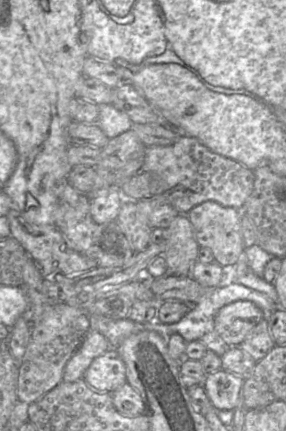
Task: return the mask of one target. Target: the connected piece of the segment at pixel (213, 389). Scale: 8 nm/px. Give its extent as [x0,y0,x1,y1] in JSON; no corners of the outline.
[203,369,244,410]

